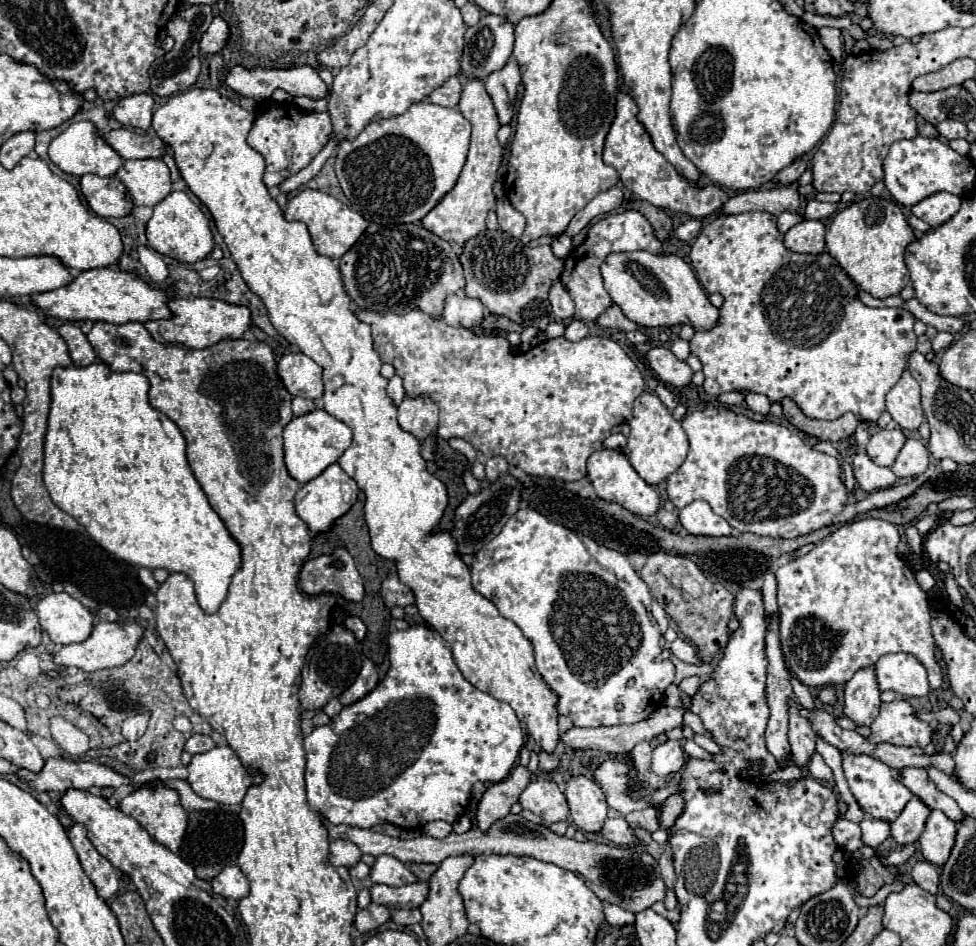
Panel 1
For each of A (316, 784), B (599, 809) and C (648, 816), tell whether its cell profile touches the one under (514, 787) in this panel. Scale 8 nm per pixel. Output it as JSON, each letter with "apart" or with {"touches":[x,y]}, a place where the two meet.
{"A":{"touches":[505,777]},"B":"apart","C":"apart"}

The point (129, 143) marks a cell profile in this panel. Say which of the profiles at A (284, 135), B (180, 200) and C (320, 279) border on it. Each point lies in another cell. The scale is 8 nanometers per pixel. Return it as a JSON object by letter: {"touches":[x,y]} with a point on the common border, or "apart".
{"A":"apart","B":"apart","C":{"touches":[159,137]}}

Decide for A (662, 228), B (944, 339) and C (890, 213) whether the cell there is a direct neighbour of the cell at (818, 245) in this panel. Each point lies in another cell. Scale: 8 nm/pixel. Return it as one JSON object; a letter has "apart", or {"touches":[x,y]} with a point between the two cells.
{"A":"apart","B":"apart","C":{"touches":[824,237]}}

